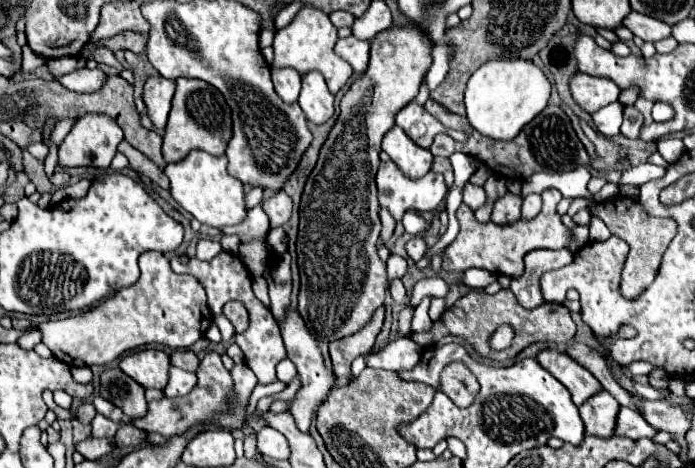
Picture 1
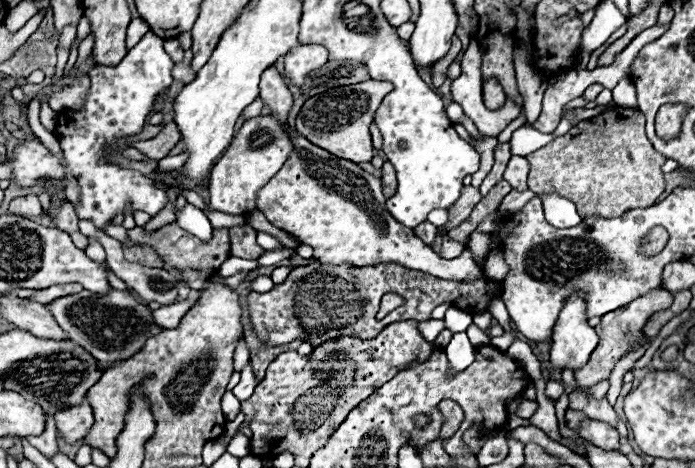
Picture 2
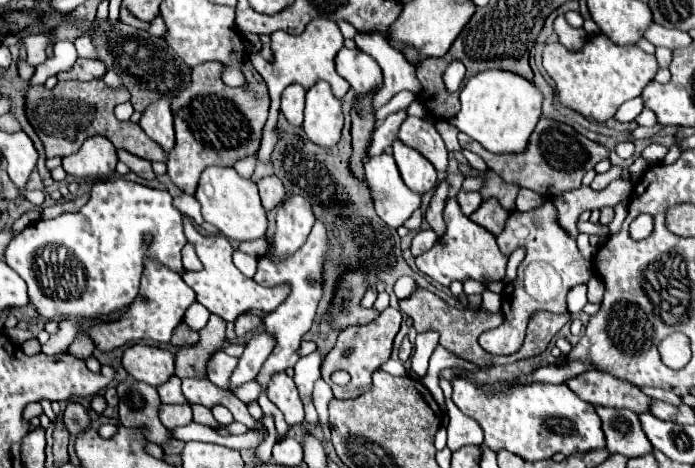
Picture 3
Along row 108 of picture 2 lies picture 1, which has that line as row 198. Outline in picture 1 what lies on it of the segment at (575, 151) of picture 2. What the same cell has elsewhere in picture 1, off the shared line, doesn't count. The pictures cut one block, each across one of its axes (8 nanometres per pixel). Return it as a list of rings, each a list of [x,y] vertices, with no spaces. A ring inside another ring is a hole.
[[[616,194],[614,198],[596,204],[594,208],[590,208],[590,214],[598,216],[610,228],[610,232],[614,236],[628,242],[630,254],[628,254],[626,266],[622,270],[622,292],[626,292],[626,298],[636,298],[636,294],[646,290],[646,286],[652,282],[654,274],[658,272],[662,254],[666,252],[670,240],[676,234],[676,224],[670,218],[648,216],[636,198],[626,198],[622,194]]]

